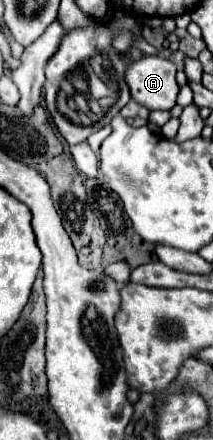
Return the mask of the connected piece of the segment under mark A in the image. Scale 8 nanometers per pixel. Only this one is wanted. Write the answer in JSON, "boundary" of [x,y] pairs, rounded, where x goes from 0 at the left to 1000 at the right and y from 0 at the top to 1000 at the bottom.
{"boundary":[[[667,127],[648,141],[601,145],[592,186],[620,223],[695,250],[798,250],[826,236],[826,218],[845,205],[826,191],[826,150],[761,127]]]}

